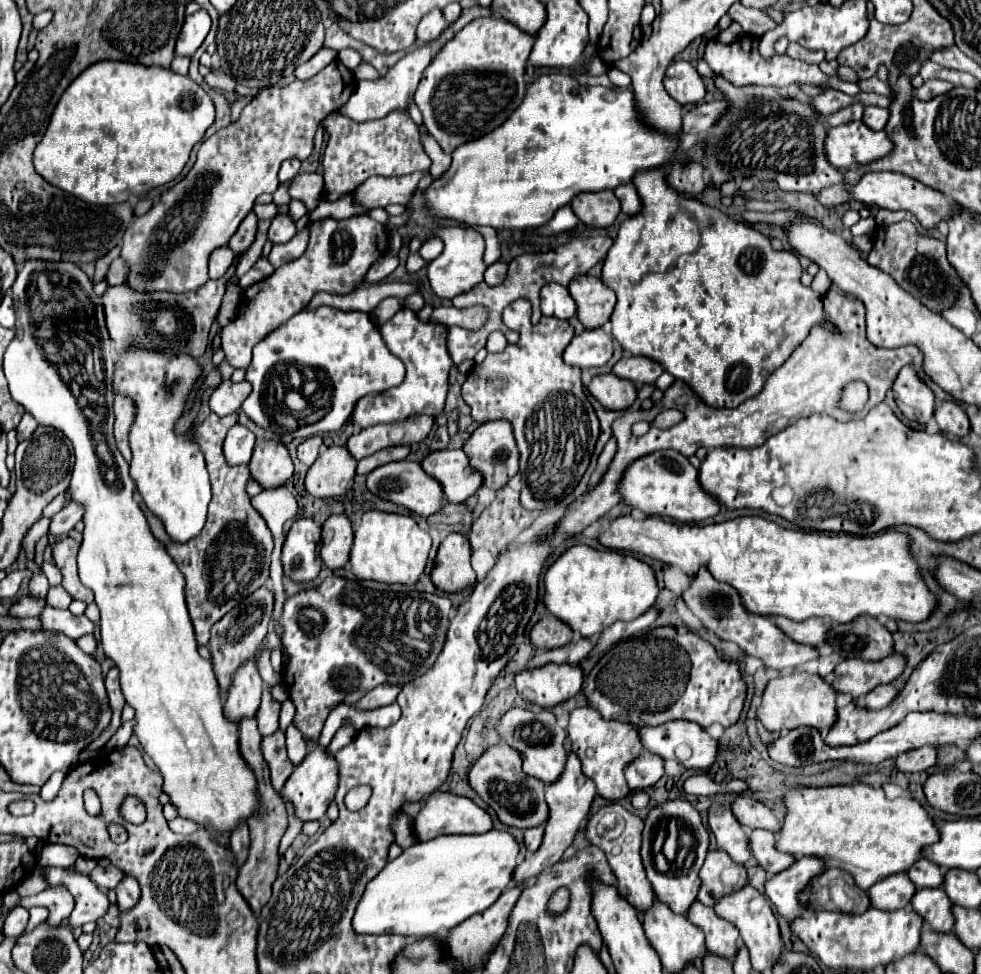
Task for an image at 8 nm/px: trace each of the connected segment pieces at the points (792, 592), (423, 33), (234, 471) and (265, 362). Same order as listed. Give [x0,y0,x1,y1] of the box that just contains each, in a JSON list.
[[597,515,937,623],[417,9,447,43],[139,413,273,645],[243,305,405,437]]

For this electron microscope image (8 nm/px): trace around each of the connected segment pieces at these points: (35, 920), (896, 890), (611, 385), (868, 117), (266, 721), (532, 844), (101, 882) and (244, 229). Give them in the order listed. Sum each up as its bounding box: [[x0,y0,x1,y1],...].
[[25,907,49,933],[869,875,915,911],[589,373,637,411],[863,105,889,131],[257,689,281,737],[525,827,545,853],[89,865,125,889],[229,213,259,255]]

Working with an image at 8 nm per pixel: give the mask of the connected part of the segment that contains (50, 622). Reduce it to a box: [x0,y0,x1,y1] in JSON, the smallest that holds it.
[41,605,95,639]

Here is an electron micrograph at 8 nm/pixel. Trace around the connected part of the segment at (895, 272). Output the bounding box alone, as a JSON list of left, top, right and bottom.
[867,221,963,313]

